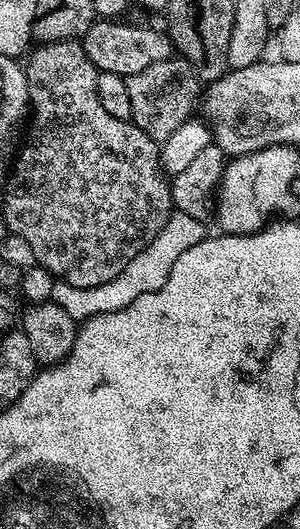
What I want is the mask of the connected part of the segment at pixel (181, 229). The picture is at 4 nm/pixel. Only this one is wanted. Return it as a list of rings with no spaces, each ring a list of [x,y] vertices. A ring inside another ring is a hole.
[[[174,210],[173,214],[169,216],[167,225],[163,225],[163,229],[159,229],[156,237],[135,257],[131,257],[131,261],[127,261],[127,265],[123,269],[123,273],[119,273],[119,277],[111,277],[111,281],[94,287],[76,287],[57,281],[53,289],[52,302],[59,304],[63,313],[67,313],[72,319],[78,321],[84,321],[96,315],[115,313],[119,309],[131,305],[131,301],[135,301],[135,297],[143,297],[143,293],[155,293],[155,289],[163,289],[163,285],[167,285],[167,277],[171,277],[171,269],[175,266],[175,261],[179,261],[180,255],[187,253],[187,249],[191,249],[191,245],[199,245],[199,241],[203,241],[207,237],[205,226],[206,224],[202,220],[187,217],[187,213]]]

